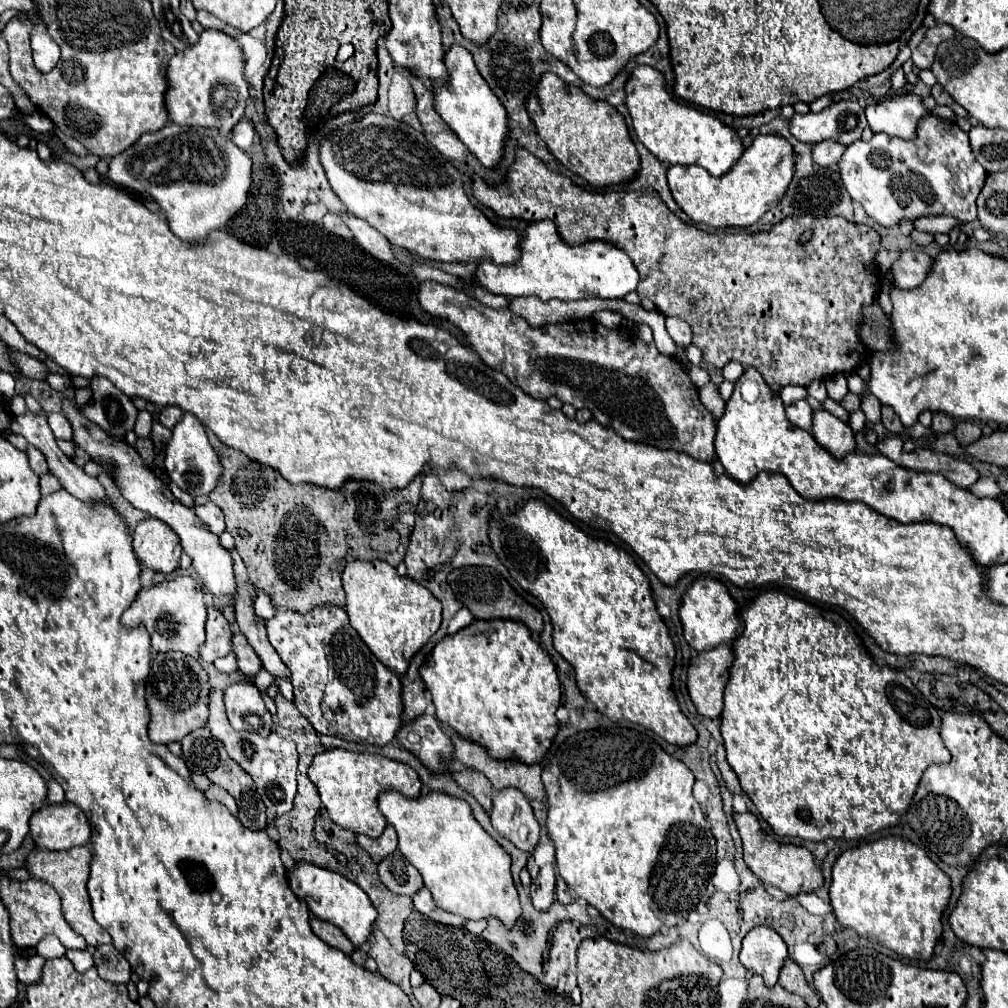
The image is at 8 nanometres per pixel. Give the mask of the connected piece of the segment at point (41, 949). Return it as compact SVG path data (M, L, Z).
M46 935L46 937L44 937L40 943L38 943L36 951L38 951L38 955L42 955L44 959L64 957L64 953L66 953L64 945L62 945L62 943L58 941L58 937L54 937L54 935Z

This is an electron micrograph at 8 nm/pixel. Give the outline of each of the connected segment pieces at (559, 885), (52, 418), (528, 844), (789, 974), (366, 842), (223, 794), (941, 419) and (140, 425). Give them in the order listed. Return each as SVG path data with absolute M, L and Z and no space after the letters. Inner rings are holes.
M558 877L558 881L556 881L556 899L558 899L562 905L574 903L574 897L568 897L568 887L566 887L564 879L560 879L560 877Z
M50 413L50 415L48 415L48 423L50 423L50 429L54 431L54 435L56 435L58 439L72 439L72 427L70 427L68 419L66 419L62 413Z
M506 787L494 795L490 819L492 827L510 839L518 849L534 851L540 835L540 825L532 813L528 799L518 789Z
M788 957L788 959L784 961L784 965L782 965L778 983L780 983L786 991L800 995L810 1007L818 1007L820 995L818 995L814 989L808 987L808 983L806 983L806 979L804 979L804 971L802 971L800 965L794 963L790 957Z
M386 825L384 833L378 837L378 839L370 839L370 837L364 837L364 835L356 835L356 843L370 853L372 861L374 863L380 863L384 857L388 857L396 845L398 845L398 839L396 839L396 831L392 829L392 825Z
M212 785L212 787L208 787L208 789L204 791L204 795L206 795L208 799L212 799L212 801L220 801L220 803L224 803L224 805L230 809L232 815L238 813L236 801L232 799L232 795L230 795L226 789L222 789L222 787L218 787L218 785Z
M934 413L932 417L932 427L930 427L936 435L942 435L942 433L952 433L954 429L954 421L946 415L946 413Z
M140 411L140 417L136 421L136 429L134 433L138 437L147 437L150 435L150 429L152 429L152 417L148 415L148 411Z

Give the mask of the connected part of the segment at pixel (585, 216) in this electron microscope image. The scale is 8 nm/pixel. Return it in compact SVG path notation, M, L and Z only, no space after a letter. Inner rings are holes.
M524 149L516 153L516 163L510 167L504 185L492 189L482 179L474 179L474 197L482 205L494 209L500 217L554 221L560 237L568 245L602 239L624 249L640 271L638 295L648 297L662 315L680 317L692 327L692 343L702 351L702 363L716 369L722 369L730 361L738 361L744 369L754 367L774 393L780 393L786 385L806 387L816 377L826 379L840 373L852 373L868 357L858 327L864 323L862 309L874 303L876 285L880 281L874 259L880 249L880 235L868 225L858 225L844 217L806 215L786 217L770 231L712 235L680 221L652 189L632 193L592 193L578 187L568 177L550 171L538 157ZM806 231L812 231L812 237L810 241L800 243L800 237ZM690 299L696 301L696 309L690 307ZM744 315L752 317L746 329L738 319Z

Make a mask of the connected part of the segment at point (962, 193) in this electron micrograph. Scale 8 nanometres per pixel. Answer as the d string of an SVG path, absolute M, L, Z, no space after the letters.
M934 115L920 121L914 141L876 133L868 143L848 145L840 159L840 177L850 197L884 227L928 215L950 215L964 223L974 221L976 199L986 181L984 167L970 149L968 133L956 123Z

